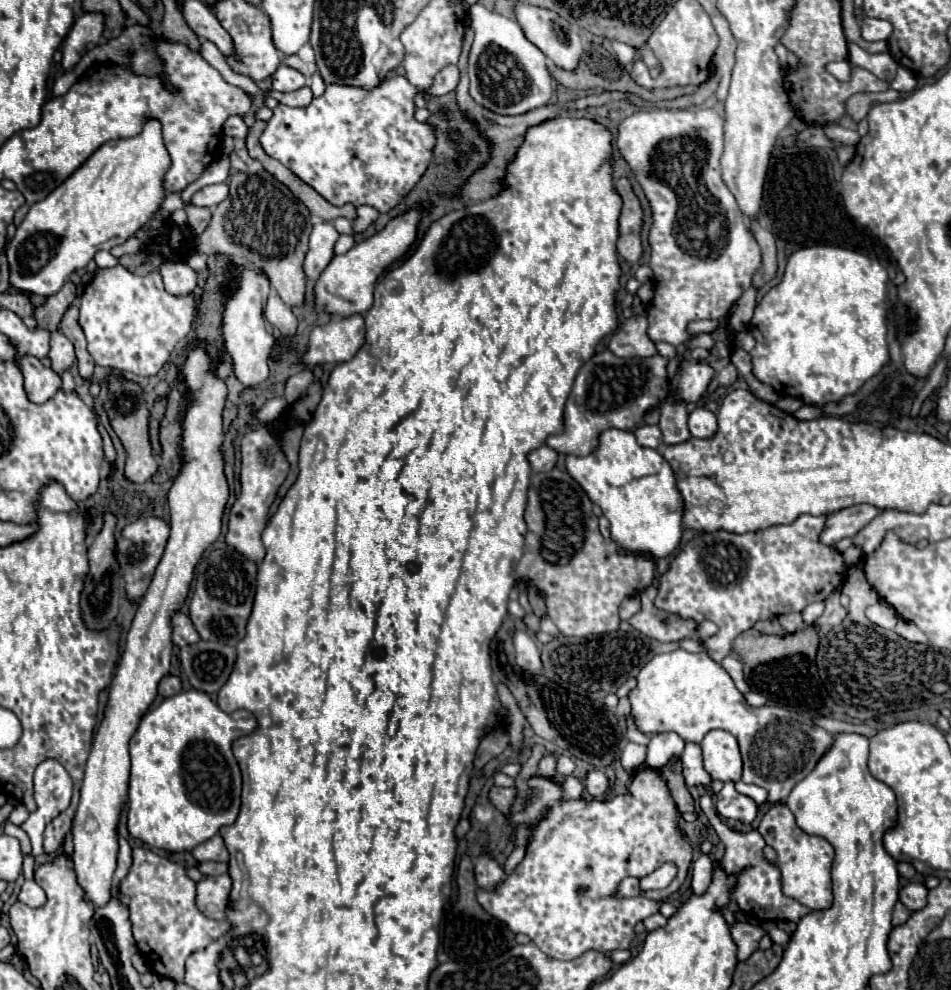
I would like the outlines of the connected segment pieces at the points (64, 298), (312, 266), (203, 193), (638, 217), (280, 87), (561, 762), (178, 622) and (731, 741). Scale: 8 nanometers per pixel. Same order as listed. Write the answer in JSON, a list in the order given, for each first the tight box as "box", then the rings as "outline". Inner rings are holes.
[{"box":[34,282,76,330],"outline":[[[66,282],[56,294],[48,296],[44,304],[40,304],[38,308],[34,308],[34,316],[40,324],[40,328],[48,328],[48,330],[54,330],[64,314],[64,310],[76,300],[76,286],[74,282]]]},{"box":[304,222,338,280],"outline":[[[318,222],[310,234],[310,250],[304,260],[304,272],[308,278],[316,280],[328,262],[334,258],[334,244],[338,240],[338,232],[332,222]]]},{"box":[190,182,228,208],"outline":[[[224,182],[222,184],[212,184],[212,186],[204,186],[202,190],[198,190],[192,196],[190,204],[212,208],[212,206],[218,206],[226,196],[228,196],[228,184],[224,184]]]},{"box":[616,178,642,264],"outline":[[[628,178],[616,180],[616,190],[622,196],[622,214],[620,214],[620,238],[618,238],[618,254],[628,260],[630,264],[642,258],[642,204],[630,186]]]},{"box":[272,64,306,92],"outline":[[[280,64],[272,76],[272,90],[278,90],[278,92],[294,92],[304,84],[306,84],[306,78],[298,70],[286,64]]]},{"box":[556,755,575,776],"outline":[[[557,755],[557,760],[556,760],[556,771],[558,773],[568,776],[573,773],[575,768],[575,763],[571,758],[568,758],[563,755]]]},{"box":[172,612,200,646],"outline":[[[178,612],[174,618],[172,618],[172,624],[174,624],[174,632],[172,632],[172,640],[176,646],[188,646],[188,644],[198,644],[200,642],[200,636],[192,624],[192,620]]]},{"box":[700,730,742,780],"outline":[[[712,730],[700,742],[704,754],[704,768],[712,780],[732,780],[742,778],[742,758],[738,750],[738,740],[724,730]]]}]

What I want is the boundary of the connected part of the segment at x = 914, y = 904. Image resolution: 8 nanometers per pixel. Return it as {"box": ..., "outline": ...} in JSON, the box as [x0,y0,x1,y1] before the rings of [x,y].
{"box":[900,882,928,910],"outline":[[[908,882],[906,886],[900,888],[900,902],[910,910],[920,910],[926,906],[926,896],[928,888],[922,882]]]}

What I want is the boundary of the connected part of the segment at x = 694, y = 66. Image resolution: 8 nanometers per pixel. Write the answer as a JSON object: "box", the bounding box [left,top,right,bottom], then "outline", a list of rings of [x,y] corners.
{"box":[648,12,718,88],"outline":[[[668,12],[648,40],[650,50],[662,62],[664,72],[652,80],[652,88],[702,84],[710,76],[710,60],[718,48],[718,34],[706,12]]]}

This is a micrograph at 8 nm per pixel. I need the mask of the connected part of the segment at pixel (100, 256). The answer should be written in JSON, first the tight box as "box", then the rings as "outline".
{"box":[94,252,118,268],"outline":[[[98,252],[98,254],[94,256],[94,262],[96,262],[96,266],[100,266],[100,268],[110,268],[110,266],[116,266],[116,264],[118,264],[118,258],[112,256],[110,252]]]}

